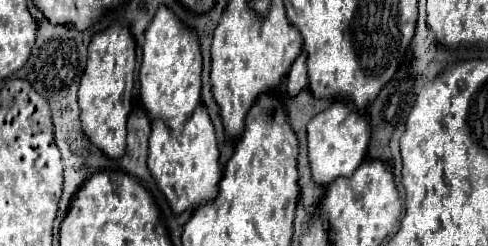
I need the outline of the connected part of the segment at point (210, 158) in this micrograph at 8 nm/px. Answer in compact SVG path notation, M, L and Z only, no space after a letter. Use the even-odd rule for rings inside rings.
M201 103L193 117L185 123L181 133L173 133L165 121L153 119L151 121L151 135L149 135L149 169L155 177L159 189L167 197L169 205L175 213L183 213L187 209L193 209L201 203L207 203L215 199L217 185L221 179L221 167L219 167L219 149L217 149L217 137L215 129L209 117L207 107Z

